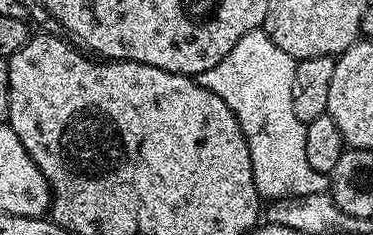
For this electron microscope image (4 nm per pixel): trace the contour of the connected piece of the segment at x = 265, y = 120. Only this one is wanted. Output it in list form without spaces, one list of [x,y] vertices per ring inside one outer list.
[[[259,28],[245,34],[220,64],[196,78],[198,85],[224,100],[234,113],[246,138],[254,183],[263,199],[293,200],[325,194],[330,189],[329,177],[316,172],[316,168],[308,164],[308,155],[304,152],[306,123],[296,120],[296,112],[292,109],[292,80],[295,76],[296,59],[288,56],[284,48],[276,48],[265,29]]]

